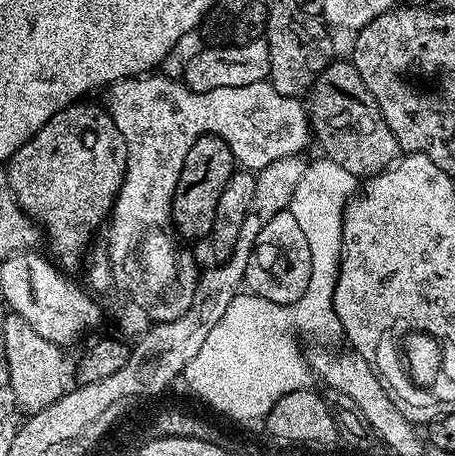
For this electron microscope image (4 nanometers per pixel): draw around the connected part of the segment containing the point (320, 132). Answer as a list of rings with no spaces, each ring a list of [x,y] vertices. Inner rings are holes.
[[[335,61],[329,63],[316,77],[308,92],[308,122],[313,138],[322,146],[321,154],[344,165],[348,173],[359,177],[378,175],[393,167],[400,155],[400,148],[388,121],[380,113],[380,105],[368,93],[368,85],[360,77],[353,62]]]

